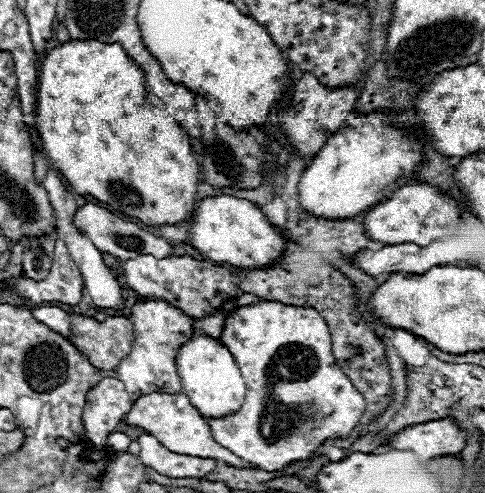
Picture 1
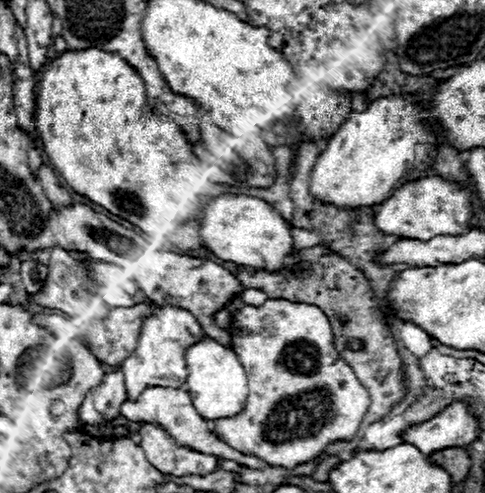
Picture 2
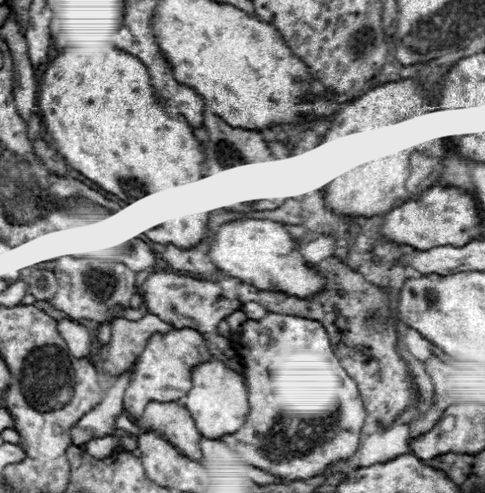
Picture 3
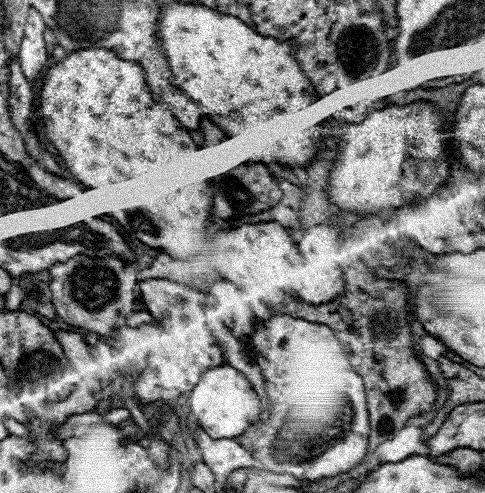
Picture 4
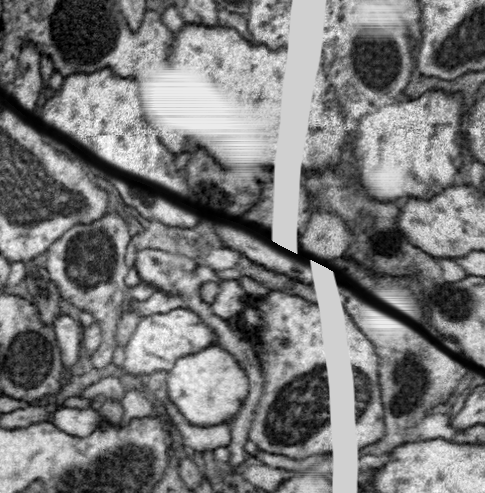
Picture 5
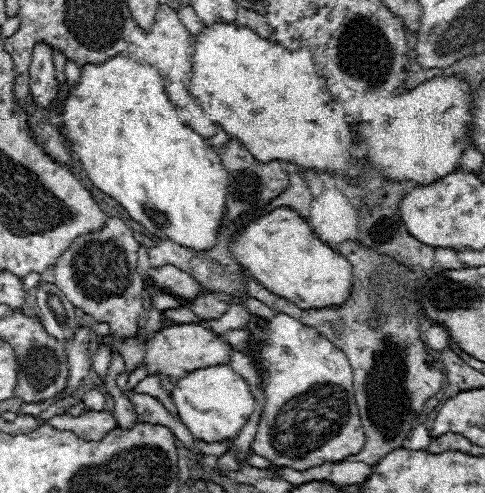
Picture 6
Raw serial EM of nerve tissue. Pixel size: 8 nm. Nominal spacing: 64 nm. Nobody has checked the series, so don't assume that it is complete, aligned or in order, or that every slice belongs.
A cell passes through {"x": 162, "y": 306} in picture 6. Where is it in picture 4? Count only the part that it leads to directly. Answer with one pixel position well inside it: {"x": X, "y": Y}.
{"x": 137, "y": 318}

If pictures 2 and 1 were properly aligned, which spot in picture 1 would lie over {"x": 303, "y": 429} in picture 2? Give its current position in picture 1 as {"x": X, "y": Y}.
{"x": 300, "y": 433}

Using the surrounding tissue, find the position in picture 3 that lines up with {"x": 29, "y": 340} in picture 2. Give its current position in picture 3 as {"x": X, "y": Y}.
{"x": 35, "y": 343}

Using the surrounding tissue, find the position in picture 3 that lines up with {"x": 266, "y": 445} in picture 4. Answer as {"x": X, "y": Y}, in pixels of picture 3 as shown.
{"x": 259, "y": 445}

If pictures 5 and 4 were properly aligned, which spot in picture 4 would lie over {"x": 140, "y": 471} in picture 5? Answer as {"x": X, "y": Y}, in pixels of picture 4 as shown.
{"x": 161, "y": 485}

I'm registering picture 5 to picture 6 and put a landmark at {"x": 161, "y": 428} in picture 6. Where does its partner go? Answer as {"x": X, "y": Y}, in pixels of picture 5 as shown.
{"x": 150, "y": 418}

